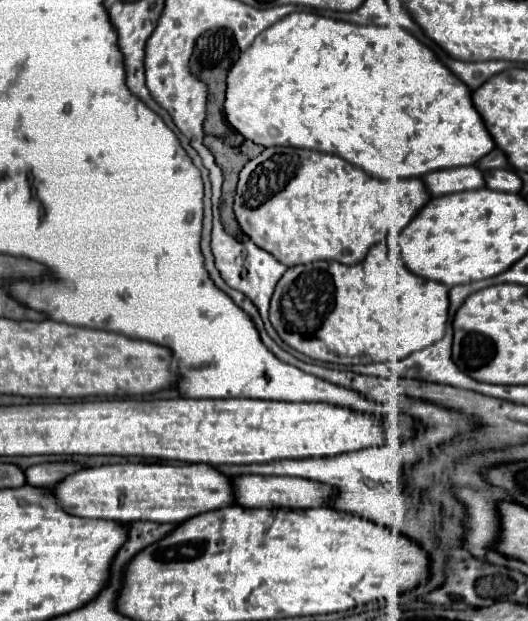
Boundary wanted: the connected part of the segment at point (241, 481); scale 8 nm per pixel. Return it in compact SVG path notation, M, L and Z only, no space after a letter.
M242 475L234 477L234 487L238 489L238 503L244 507L290 507L290 509L304 509L304 507L324 507L330 497L334 497L334 489L328 485L320 485L308 479L296 477L264 477L264 475Z

